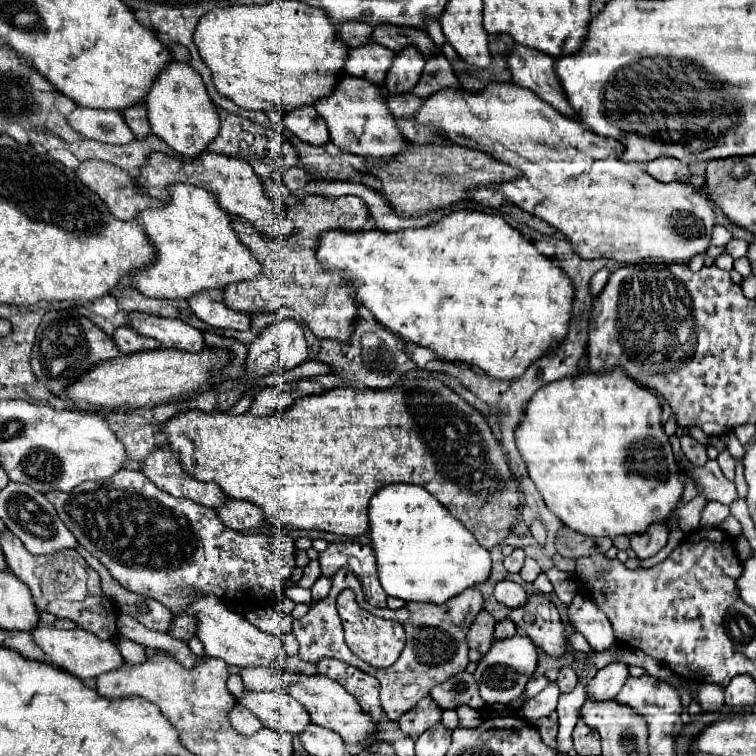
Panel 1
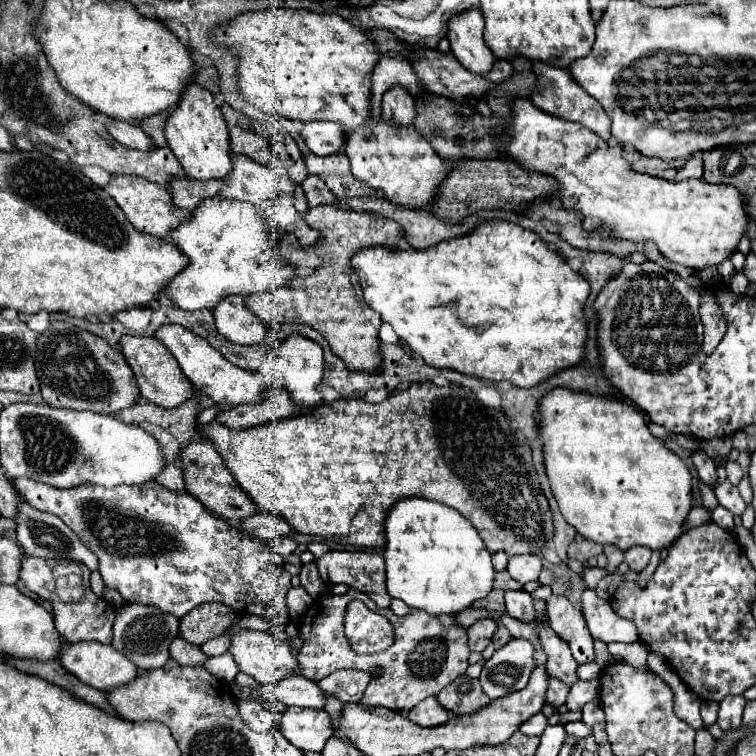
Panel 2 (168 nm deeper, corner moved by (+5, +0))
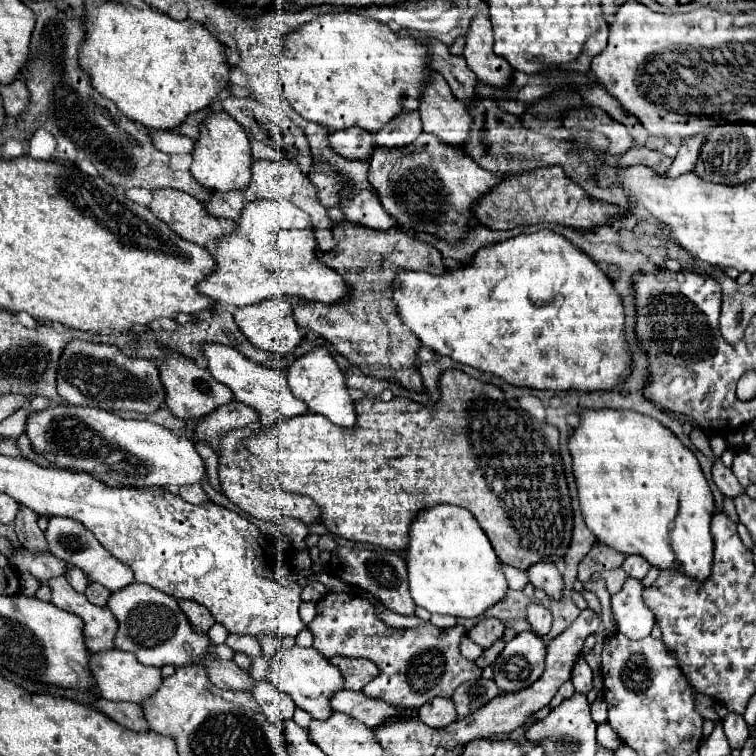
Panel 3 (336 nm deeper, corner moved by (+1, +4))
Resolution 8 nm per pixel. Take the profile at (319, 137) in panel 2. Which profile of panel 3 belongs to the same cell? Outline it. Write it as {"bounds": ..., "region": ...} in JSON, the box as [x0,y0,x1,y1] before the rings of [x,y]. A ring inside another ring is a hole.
{"bounds":[328,126,374,160],"region":[[[354,126],[354,128],[346,128],[346,130],[336,130],[332,134],[328,134],[330,140],[330,148],[350,160],[368,160],[370,158],[370,150],[374,148],[374,138],[370,132]]]}

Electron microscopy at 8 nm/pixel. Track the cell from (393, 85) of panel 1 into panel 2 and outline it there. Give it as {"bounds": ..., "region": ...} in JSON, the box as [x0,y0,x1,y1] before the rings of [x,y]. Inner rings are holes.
{"bounds":[382,86,414,126],"region":[[[402,86],[390,88],[382,96],[382,118],[394,126],[412,126],[414,122],[414,100]]]}

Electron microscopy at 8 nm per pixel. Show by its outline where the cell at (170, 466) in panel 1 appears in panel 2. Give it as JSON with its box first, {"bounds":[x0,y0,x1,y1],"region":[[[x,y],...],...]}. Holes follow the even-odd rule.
{"bounds":[180,440,258,520],"region":[[[194,440],[180,456],[186,492],[190,492],[196,500],[200,500],[208,510],[214,514],[226,518],[226,520],[242,520],[250,514],[258,512],[258,506],[250,498],[246,498],[244,490],[234,482],[234,476],[230,470],[226,470],[226,464],[222,462],[222,456],[218,454],[216,446],[212,446],[210,440]]]}

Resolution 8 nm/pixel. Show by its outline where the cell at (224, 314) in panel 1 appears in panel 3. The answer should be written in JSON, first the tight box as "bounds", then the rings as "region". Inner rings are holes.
{"bounds":[234,298,302,354],"region":[[[270,298],[250,306],[242,306],[234,312],[234,322],[240,328],[240,332],[260,350],[286,354],[292,352],[302,340],[302,330],[292,318],[292,298]]]}

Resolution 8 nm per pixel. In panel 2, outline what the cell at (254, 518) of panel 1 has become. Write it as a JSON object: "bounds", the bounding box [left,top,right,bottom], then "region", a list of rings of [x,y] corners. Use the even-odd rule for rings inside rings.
{"bounds":[242,512,292,540],"region":[[[258,512],[258,514],[242,520],[242,526],[248,534],[252,534],[260,540],[278,540],[292,532],[290,524],[272,512]]]}

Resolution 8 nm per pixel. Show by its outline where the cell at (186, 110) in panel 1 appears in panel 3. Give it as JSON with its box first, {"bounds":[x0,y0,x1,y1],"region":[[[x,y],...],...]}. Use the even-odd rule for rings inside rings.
{"bounds":[192,112,250,190],"region":[[[208,112],[208,116],[198,126],[200,136],[196,138],[192,150],[192,176],[198,184],[206,186],[208,190],[244,190],[250,182],[250,144],[244,128],[226,112]]]}

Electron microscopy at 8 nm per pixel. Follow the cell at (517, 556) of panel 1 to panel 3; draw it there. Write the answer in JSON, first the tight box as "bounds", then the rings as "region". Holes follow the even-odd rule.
{"bounds":[526,562,564,598],"region":[[[536,562],[530,566],[530,570],[526,570],[526,574],[536,588],[542,588],[552,598],[560,598],[564,582],[562,582],[562,574],[556,570],[554,564]]]}

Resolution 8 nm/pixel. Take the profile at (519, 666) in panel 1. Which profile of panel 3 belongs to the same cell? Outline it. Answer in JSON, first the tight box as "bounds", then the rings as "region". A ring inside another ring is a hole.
{"bounds":[492,632,546,692],"region":[[[534,632],[516,634],[492,664],[494,682],[502,692],[518,692],[544,672],[546,646]]]}

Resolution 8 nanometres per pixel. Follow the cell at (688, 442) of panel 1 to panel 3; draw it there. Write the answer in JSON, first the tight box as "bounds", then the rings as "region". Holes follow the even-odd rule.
{"bounds":[712,460,744,498],"region":[[[722,460],[714,462],[714,466],[712,466],[712,478],[714,478],[714,484],[720,488],[720,492],[724,496],[734,498],[734,496],[738,496],[738,494],[744,492],[744,488],[738,484],[736,476],[732,474],[732,470],[728,466],[724,466]]]}

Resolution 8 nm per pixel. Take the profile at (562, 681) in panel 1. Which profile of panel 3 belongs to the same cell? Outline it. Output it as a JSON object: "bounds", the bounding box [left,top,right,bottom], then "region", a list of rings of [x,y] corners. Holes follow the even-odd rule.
{"bounds":[550,680,574,708],"region":[[[568,680],[568,682],[564,682],[564,686],[556,692],[556,696],[552,698],[552,702],[550,702],[550,706],[554,708],[554,706],[558,706],[562,700],[566,700],[566,698],[570,698],[574,694],[574,686],[572,686],[572,682]]]}

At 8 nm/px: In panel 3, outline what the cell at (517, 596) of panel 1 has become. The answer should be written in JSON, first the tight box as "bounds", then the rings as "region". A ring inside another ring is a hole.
{"bounds":[526,602,552,634],"region":[[[530,602],[526,606],[526,620],[530,622],[532,626],[532,632],[536,634],[548,634],[550,632],[550,626],[552,626],[552,616],[550,616],[550,610],[538,602]]]}

